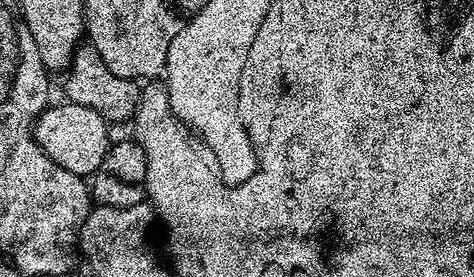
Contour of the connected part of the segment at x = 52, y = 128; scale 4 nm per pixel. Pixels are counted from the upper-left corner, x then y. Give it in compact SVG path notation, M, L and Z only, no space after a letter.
M60 102L46 107L37 118L33 125L33 138L47 153L47 157L55 161L55 165L63 165L63 169L82 177L91 177L99 169L99 165L103 165L103 157L107 157L109 152L110 124L99 113L95 113L95 109L87 109L87 105Z

